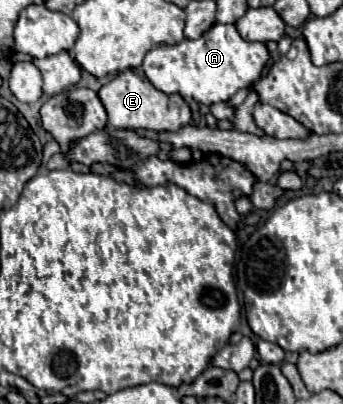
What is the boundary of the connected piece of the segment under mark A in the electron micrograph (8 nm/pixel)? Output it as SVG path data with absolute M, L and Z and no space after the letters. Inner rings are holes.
M213 24L201 38L183 40L175 46L153 48L141 68L149 82L165 94L181 94L199 104L215 104L229 100L237 90L249 88L263 72L269 50L263 42L247 42L239 36L235 24Z

